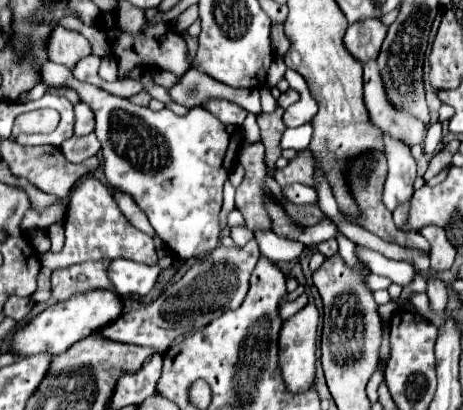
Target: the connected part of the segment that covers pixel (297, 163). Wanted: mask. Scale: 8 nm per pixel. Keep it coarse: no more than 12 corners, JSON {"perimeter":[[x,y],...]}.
{"perimeter":[[300,149],[284,169],[276,169],[280,185],[305,181],[315,188],[314,159],[310,149]]}

